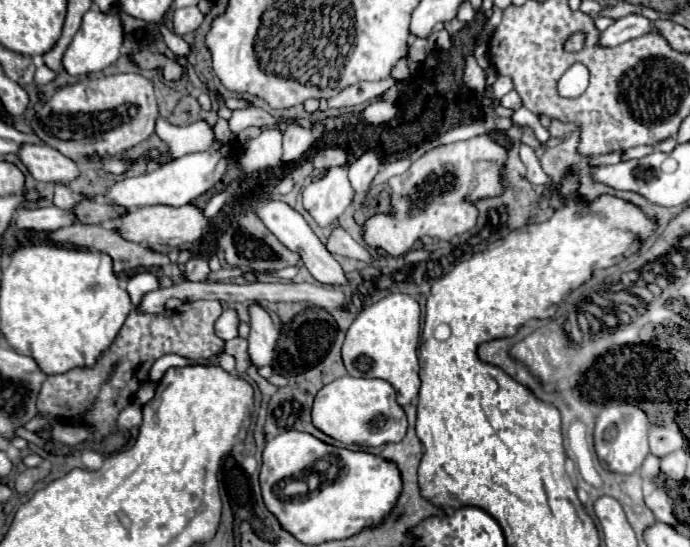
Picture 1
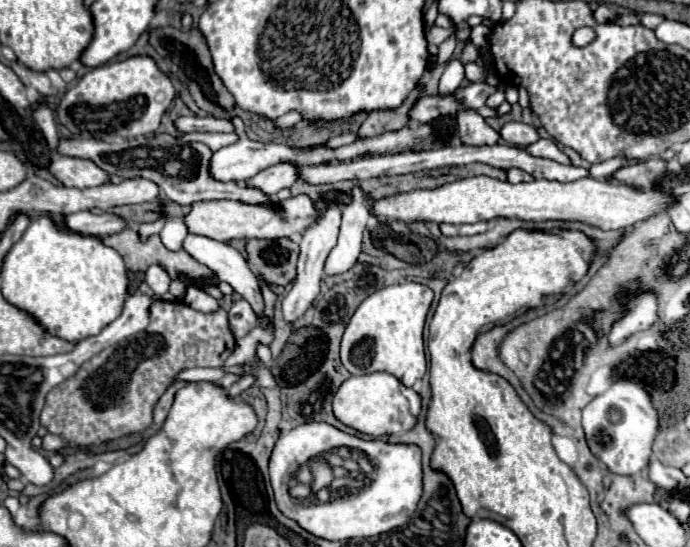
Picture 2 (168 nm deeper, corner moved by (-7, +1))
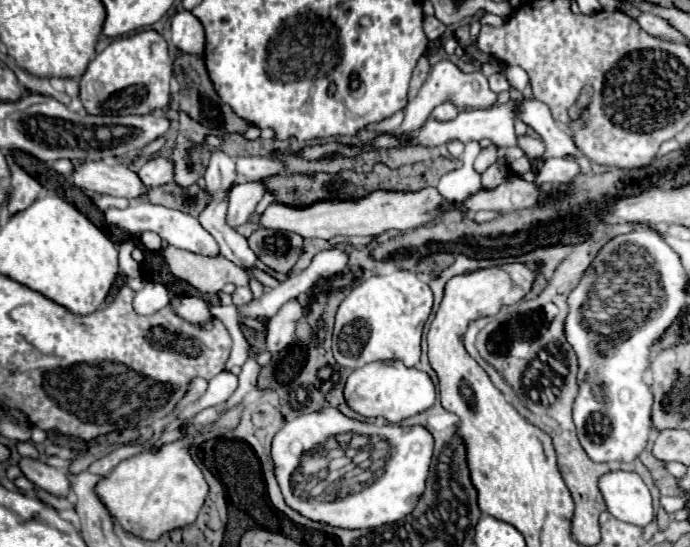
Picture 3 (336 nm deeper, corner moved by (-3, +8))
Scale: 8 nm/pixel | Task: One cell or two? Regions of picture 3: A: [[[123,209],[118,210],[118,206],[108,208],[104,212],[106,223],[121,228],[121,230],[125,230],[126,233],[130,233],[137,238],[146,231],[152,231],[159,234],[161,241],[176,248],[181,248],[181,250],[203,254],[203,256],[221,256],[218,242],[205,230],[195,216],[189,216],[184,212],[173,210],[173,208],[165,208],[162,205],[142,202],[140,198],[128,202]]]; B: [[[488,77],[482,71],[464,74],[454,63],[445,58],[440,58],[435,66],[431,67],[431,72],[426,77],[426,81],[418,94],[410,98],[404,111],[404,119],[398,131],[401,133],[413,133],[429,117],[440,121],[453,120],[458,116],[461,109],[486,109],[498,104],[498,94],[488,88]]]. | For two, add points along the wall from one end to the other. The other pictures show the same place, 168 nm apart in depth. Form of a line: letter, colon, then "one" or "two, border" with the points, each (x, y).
A: one
B: two, border (460, 109), (450, 100), (445, 100), (432, 111), (432, 115)

